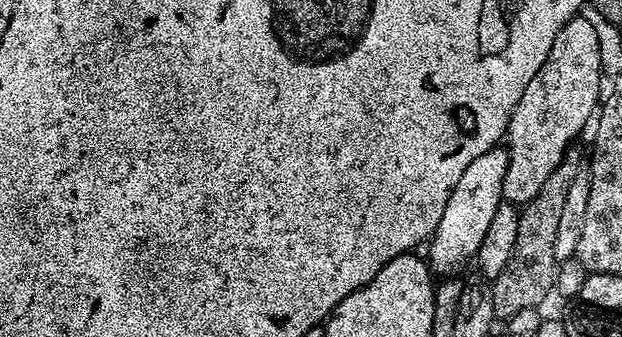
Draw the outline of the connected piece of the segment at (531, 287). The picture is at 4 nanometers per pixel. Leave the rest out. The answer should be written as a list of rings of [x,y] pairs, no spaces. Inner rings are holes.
[[[575,151],[565,153],[562,163],[554,167],[550,179],[542,183],[542,191],[538,191],[538,195],[534,195],[534,199],[530,199],[520,209],[518,243],[514,243],[514,255],[510,255],[506,267],[502,267],[502,275],[491,282],[497,318],[507,319],[526,307],[535,309],[543,306],[548,292],[553,292],[558,264],[554,255],[554,235],[558,235],[558,218],[562,215],[562,206],[566,204],[570,183],[574,183],[581,173],[579,155]]]

